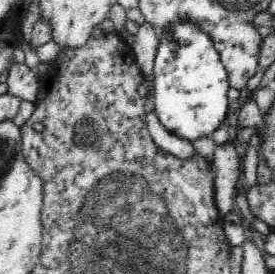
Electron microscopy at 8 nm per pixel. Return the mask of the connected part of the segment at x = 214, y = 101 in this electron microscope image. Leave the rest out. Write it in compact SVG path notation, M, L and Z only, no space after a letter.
M179 19L159 30L159 46L153 66L155 113L173 134L189 140L204 139L222 125L228 113L229 77L214 48L212 36L190 19Z

